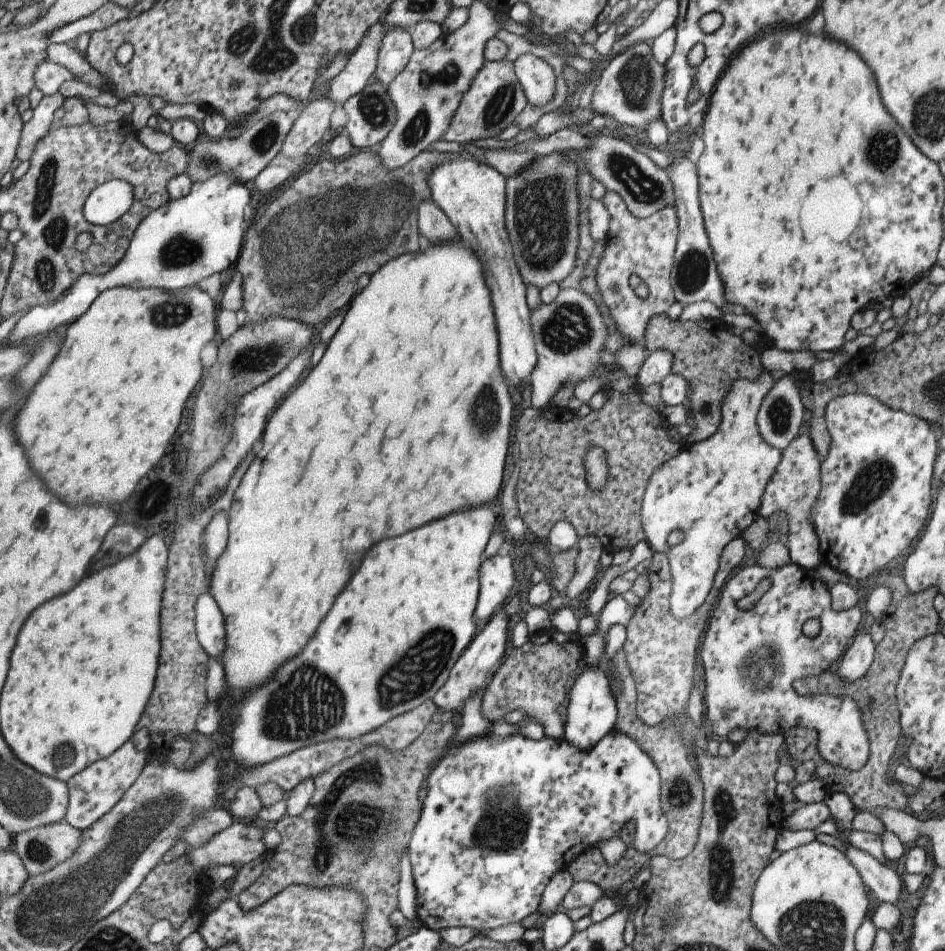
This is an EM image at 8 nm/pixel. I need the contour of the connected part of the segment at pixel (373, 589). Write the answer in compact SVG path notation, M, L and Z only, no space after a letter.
M472 506L472 508L450 514L446 518L434 520L434 522L430 522L418 530L406 532L398 538L388 538L388 540L382 540L376 546L372 546L368 550L366 558L362 560L358 572L346 584L342 594L338 594L334 606L330 608L326 618L320 622L316 634L306 644L306 648L298 656L294 656L294 660L288 660L282 668L278 668L278 672L266 684L246 692L244 698L237 704L238 713L236 720L234 720L234 732L232 732L230 763L236 764L238 768L254 768L254 766L262 766L266 762L272 762L276 758L282 758L282 756L310 745L330 742L331 740L356 740L359 736L384 726L391 718L410 712L424 702L433 700L436 691L446 684L456 660L460 658L466 646L476 636L474 614L479 597L479 568L483 563L484 549L497 525L496 520L492 506Z

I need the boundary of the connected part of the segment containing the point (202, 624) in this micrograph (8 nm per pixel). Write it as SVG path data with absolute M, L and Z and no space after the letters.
M202 592L194 604L194 630L200 646L212 656L220 659L226 650L224 616L210 592Z

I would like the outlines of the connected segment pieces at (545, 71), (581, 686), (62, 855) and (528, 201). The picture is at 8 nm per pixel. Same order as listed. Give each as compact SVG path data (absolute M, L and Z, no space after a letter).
M524 54L514 61L518 82L522 84L527 103L546 106L556 94L556 74L542 57Z
M586 664L582 674L574 682L569 692L568 707L566 708L566 724L564 739L570 746L578 748L580 752L588 752L602 740L608 732L615 730L617 721L617 704L611 681L602 668Z
M65 819L45 827L33 828L13 836L12 850L24 863L29 876L38 876L66 862L78 852L82 830Z
M552 151L538 158L532 166L524 168L524 172L518 172L516 176L506 179L506 230L510 236L518 272L525 286L536 284L539 291L554 282L560 286L562 280L574 270L578 250L578 212L580 212L578 174L579 168L562 160L562 154L558 154L558 151Z

